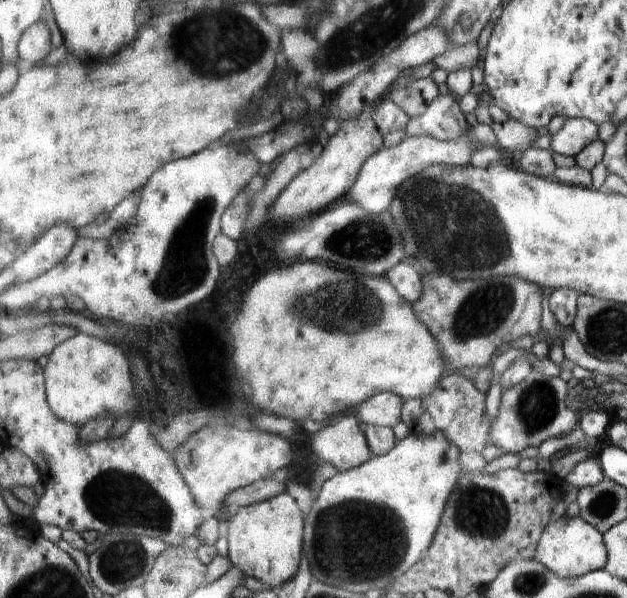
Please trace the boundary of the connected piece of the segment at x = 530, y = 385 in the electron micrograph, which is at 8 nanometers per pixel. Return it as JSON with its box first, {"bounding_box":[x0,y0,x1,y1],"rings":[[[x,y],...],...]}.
{"bounding_box":[489,372,577,453],"rings":[[[531,372],[518,385],[502,392],[499,416],[492,420],[489,444],[494,444],[505,453],[517,453],[531,446],[539,446],[550,438],[563,436],[577,426],[577,416],[565,404],[567,383],[564,375],[545,376],[542,372]]]}

